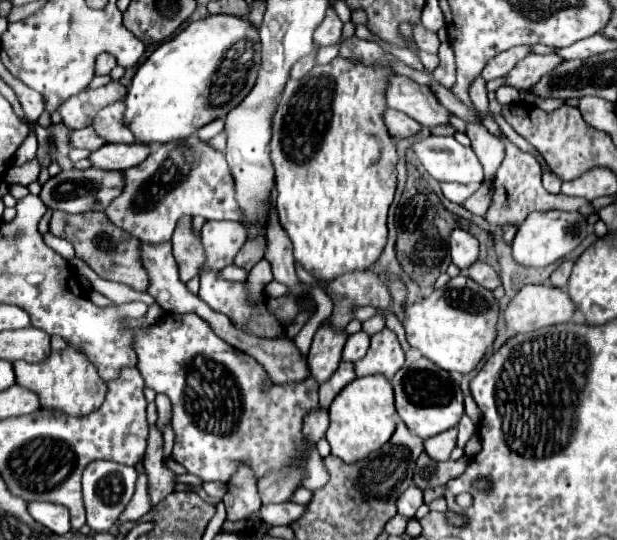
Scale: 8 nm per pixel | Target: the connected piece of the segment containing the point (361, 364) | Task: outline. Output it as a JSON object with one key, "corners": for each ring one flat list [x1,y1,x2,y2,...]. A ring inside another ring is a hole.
{"corners":[[383,328,381,332,371,336,369,352,355,362,355,374,357,376,383,374,385,378,391,378,403,366,403,362,405,362,405,352,395,332]]}

